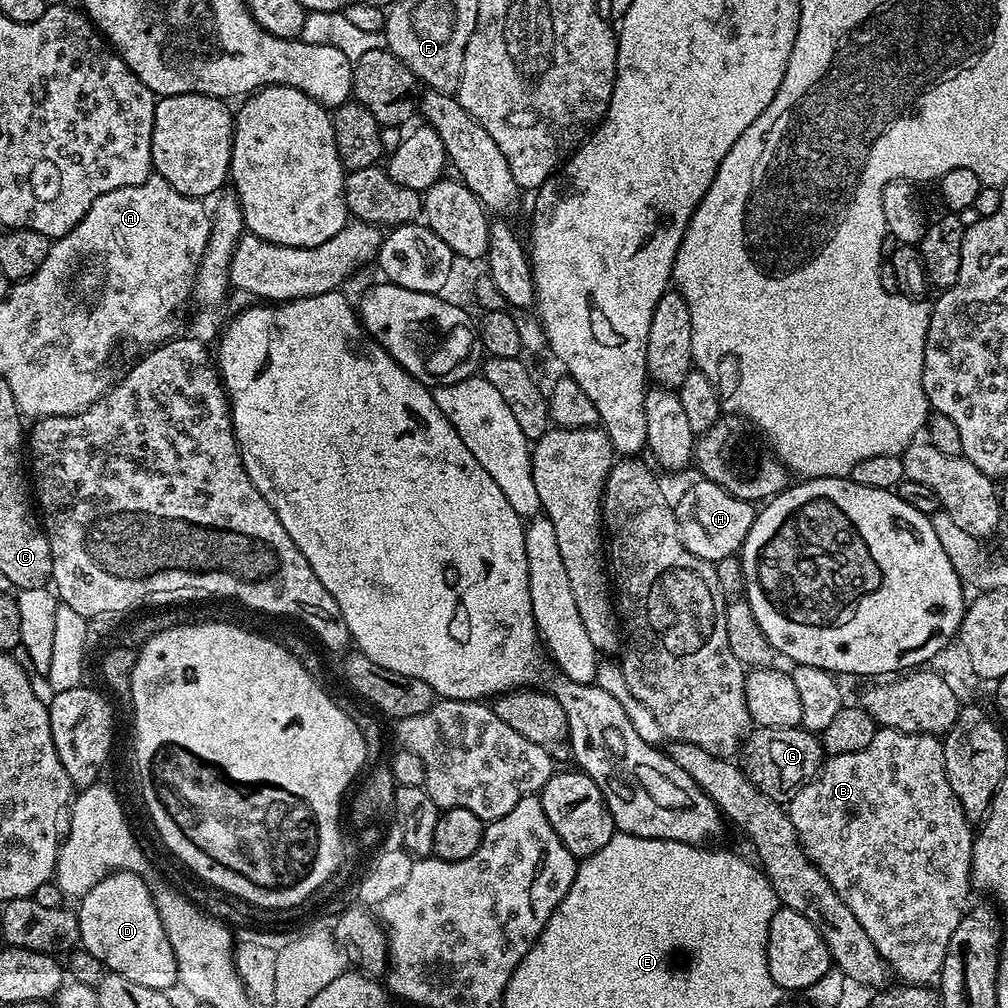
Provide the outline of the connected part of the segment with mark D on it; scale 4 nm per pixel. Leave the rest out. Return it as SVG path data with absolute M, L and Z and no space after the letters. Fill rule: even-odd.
M112 872L79 897L78 904L80 944L94 954L108 972L159 992L177 987L178 966L174 950L166 930L162 930L152 891L142 877L132 872Z

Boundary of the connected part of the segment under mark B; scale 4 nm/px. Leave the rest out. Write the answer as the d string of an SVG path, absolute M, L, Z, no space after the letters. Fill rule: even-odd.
M880 728L874 734L874 742L870 742L866 750L858 750L854 754L828 756L820 773L805 788L798 790L798 794L794 794L792 800L787 801L786 811L790 822L794 822L796 836L800 839L808 859L830 882L830 886L840 895L842 902L850 906L854 918L862 922L862 930L870 934L870 942L874 942L878 954L888 963L889 969L895 975L897 972L903 983L931 985L939 977L942 962L946 958L946 950L950 946L950 938L954 938L954 930L958 930L960 920L969 907L968 891L973 891L974 888L972 883L974 828L968 815L962 810L962 802L958 802L954 790L950 790L944 761L943 739L933 736L930 732L900 732L896 728Z

